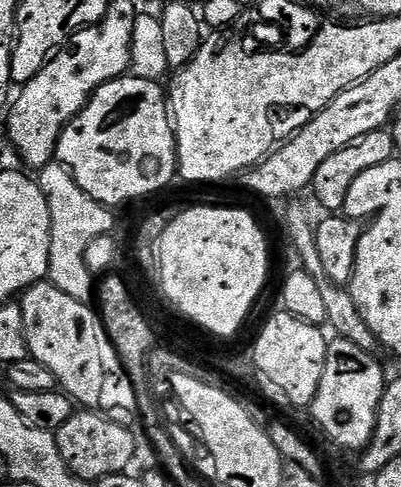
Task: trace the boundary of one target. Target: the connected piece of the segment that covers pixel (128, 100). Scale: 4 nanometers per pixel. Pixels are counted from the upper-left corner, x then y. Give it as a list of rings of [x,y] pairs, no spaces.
[[[123,75],[104,83],[64,127],[56,157],[69,169],[76,183],[80,183],[80,187],[102,205],[119,207],[125,201],[134,201],[164,188],[178,173],[178,142],[174,140],[172,114],[163,86],[133,75]]]

